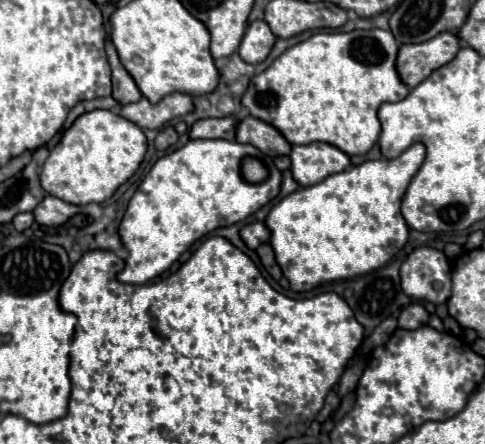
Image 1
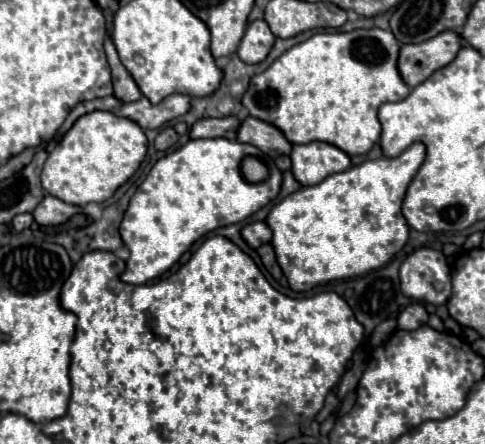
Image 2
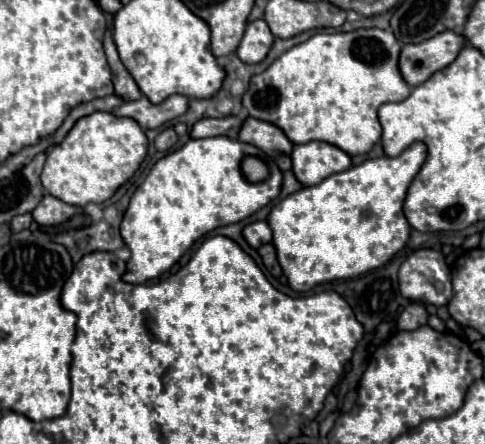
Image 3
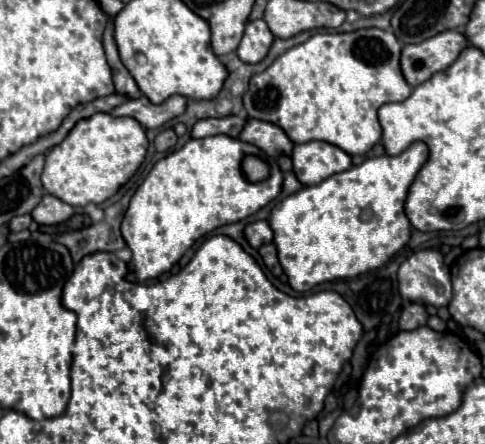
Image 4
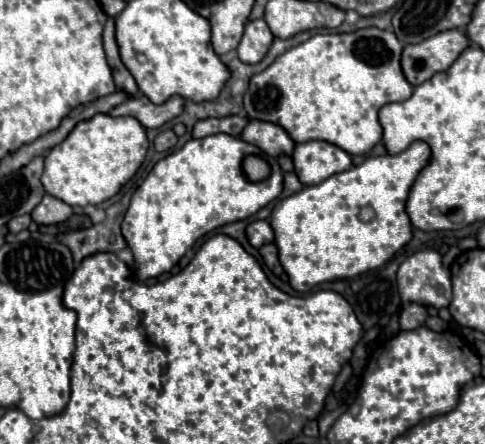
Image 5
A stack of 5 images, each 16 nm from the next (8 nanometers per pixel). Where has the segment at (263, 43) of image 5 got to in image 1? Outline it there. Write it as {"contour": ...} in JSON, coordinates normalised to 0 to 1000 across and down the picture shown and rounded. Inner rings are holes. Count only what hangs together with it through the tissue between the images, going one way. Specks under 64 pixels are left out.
{"contour":[[[528,45],[511,59],[511,68],[499,86],[495,126],[511,144],[532,144],[532,140],[548,135],[565,95],[569,95],[569,81],[553,63],[553,54],[544,45]]]}

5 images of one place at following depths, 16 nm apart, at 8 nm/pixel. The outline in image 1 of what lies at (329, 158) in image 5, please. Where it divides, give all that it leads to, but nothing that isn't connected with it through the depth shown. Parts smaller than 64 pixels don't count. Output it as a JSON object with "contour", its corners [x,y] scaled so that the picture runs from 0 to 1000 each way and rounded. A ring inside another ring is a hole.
{"contour":[[[647,320],[635,329],[602,329],[598,360],[602,360],[598,374],[602,396],[619,419],[656,414],[672,396],[705,387],[722,369],[718,347],[668,320]]]}

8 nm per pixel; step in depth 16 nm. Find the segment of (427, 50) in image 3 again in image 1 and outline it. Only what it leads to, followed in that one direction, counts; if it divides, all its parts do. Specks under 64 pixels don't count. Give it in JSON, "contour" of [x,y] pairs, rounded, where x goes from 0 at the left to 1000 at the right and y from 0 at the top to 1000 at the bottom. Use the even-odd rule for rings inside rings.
{"contour":[[[911,72],[866,99],[833,99],[821,113],[816,158],[841,198],[858,198],[899,153],[928,140],[948,108],[940,77]]]}

